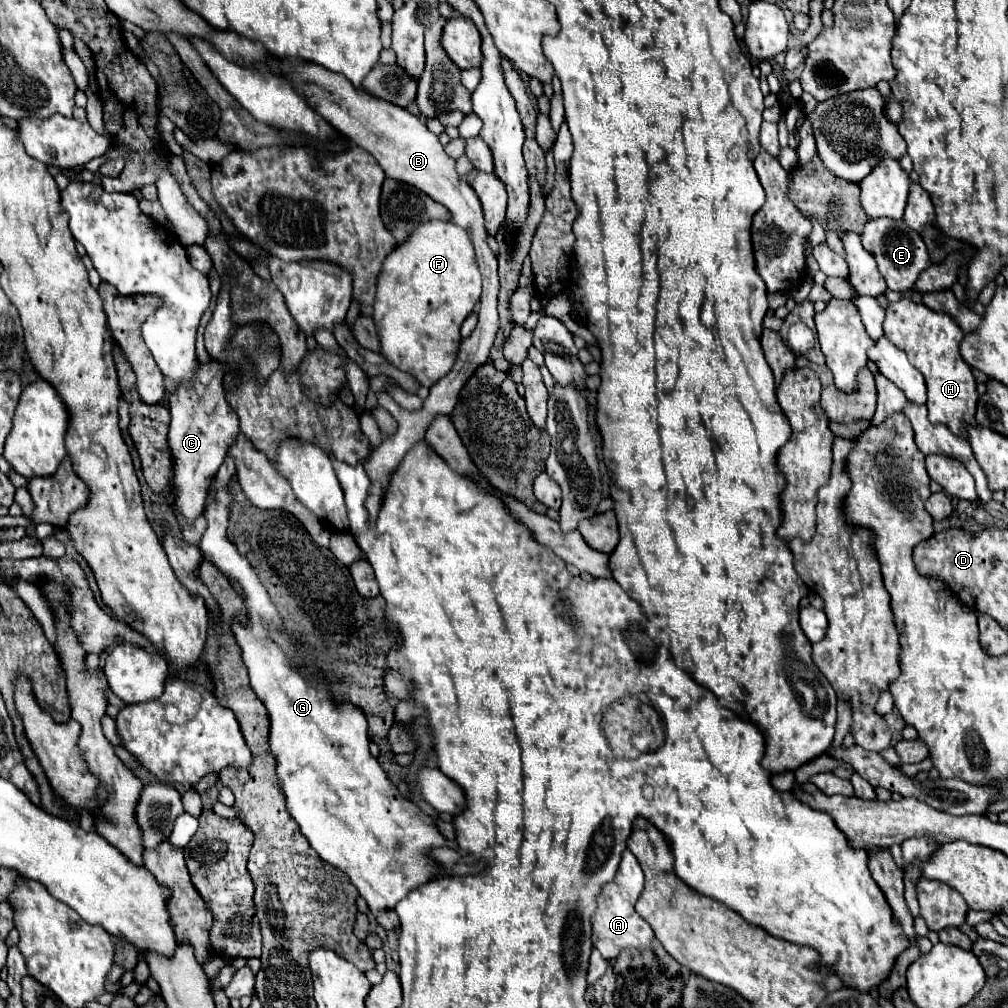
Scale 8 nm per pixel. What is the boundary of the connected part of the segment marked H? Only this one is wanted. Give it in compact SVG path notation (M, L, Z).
M903 297L895 303L889 303L885 309L885 337L905 349L911 365L919 369L925 377L929 399L929 421L931 423L943 423L953 433L967 437L965 429L965 417L975 415L977 405L977 383L973 377L973 367L963 361L959 353L959 341L965 337L963 329L953 321L953 317L945 313L937 313L927 309L923 303L915 303L909 297Z

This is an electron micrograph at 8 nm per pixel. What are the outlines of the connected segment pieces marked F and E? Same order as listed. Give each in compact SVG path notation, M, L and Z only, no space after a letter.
M423 221L411 231L411 237L397 245L393 253L383 261L381 273L377 277L377 297L375 297L375 325L379 325L381 353L401 371L415 375L421 385L431 387L439 381L457 357L461 343L461 323L473 313L475 303L481 299L481 273L475 263L475 249L471 237L465 229L451 221Z
M869 219L863 233L863 247L875 257L881 275L887 281L887 287L893 291L905 291L915 285L921 271L925 271L931 265L927 245L919 233L913 229L907 229L903 221L893 219Z

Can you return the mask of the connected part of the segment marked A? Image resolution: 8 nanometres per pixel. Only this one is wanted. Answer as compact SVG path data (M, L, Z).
M625 849L619 871L617 871L615 879L609 885L605 885L603 897L599 897L599 901L597 901L599 907L597 907L595 915L591 917L593 937L595 937L593 945L601 951L601 955L605 959L617 959L621 949L625 949L625 947L635 947L635 949L643 951L653 945L655 933L649 929L647 921L635 911L635 903L637 903L641 891L643 891L643 869L641 869L639 861L635 859L635 855L629 849Z

